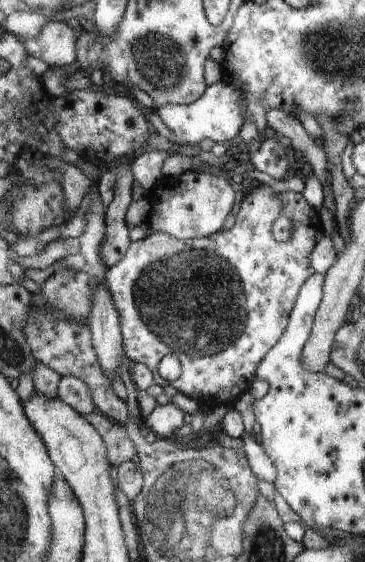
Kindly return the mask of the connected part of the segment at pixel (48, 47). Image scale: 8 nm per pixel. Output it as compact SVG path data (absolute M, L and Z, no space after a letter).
M51 21L42 27L36 38L24 39L31 56L39 58L50 67L72 64L76 58L78 30L62 21Z

